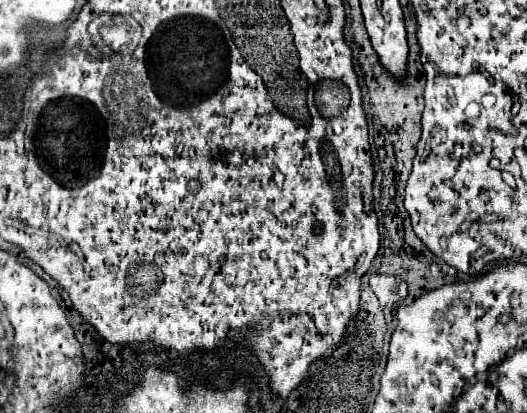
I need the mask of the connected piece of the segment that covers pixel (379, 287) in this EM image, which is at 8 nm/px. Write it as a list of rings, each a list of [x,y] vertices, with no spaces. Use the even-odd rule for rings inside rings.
[[[372,274],[370,288],[378,296],[380,306],[384,310],[392,310],[396,304],[400,304],[406,298],[406,282],[390,274]]]

